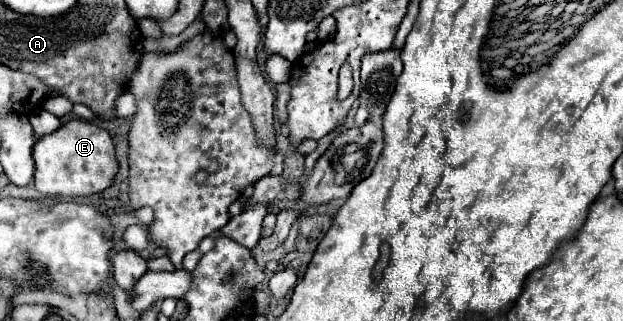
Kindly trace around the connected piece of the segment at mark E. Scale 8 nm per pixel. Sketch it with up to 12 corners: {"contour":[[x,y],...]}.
{"contour":[[70,120],[34,146],[44,196],[112,186],[110,134]]}

